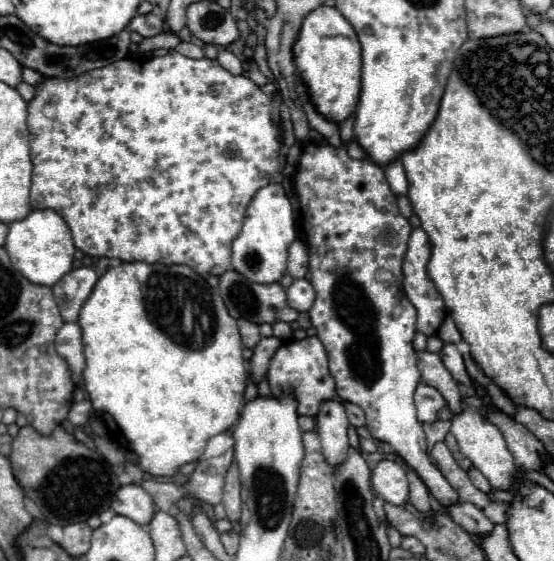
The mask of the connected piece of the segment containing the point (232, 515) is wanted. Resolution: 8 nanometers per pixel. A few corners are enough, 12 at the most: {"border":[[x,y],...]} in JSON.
{"border":[[238,464],[228,468],[222,504],[230,522],[240,520]]}

